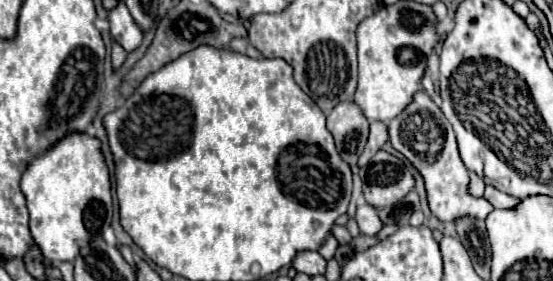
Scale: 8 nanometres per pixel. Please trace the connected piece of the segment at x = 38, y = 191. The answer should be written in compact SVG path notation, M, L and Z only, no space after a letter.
M72 133L58 141L46 155L34 159L22 177L20 189L26 197L26 207L30 213L30 233L34 243L40 247L44 259L48 261L74 261L80 247L86 247L92 239L100 237L112 221L112 195L108 181L108 167L104 155L100 153L100 141L84 133Z

